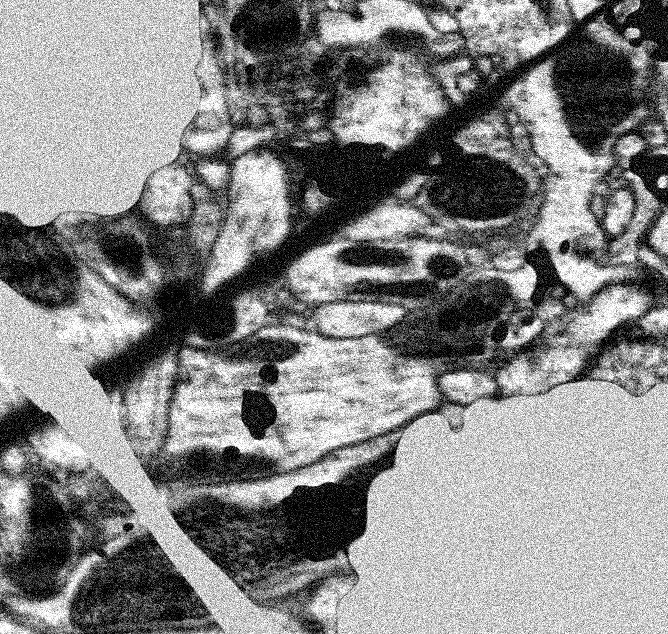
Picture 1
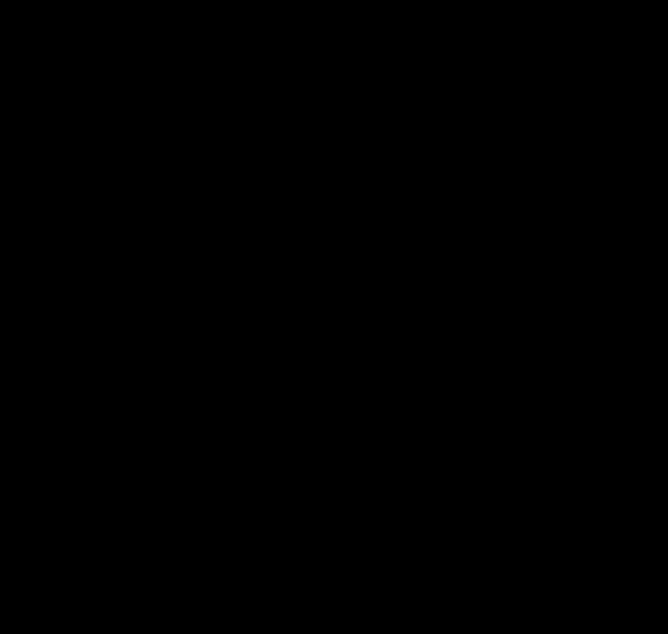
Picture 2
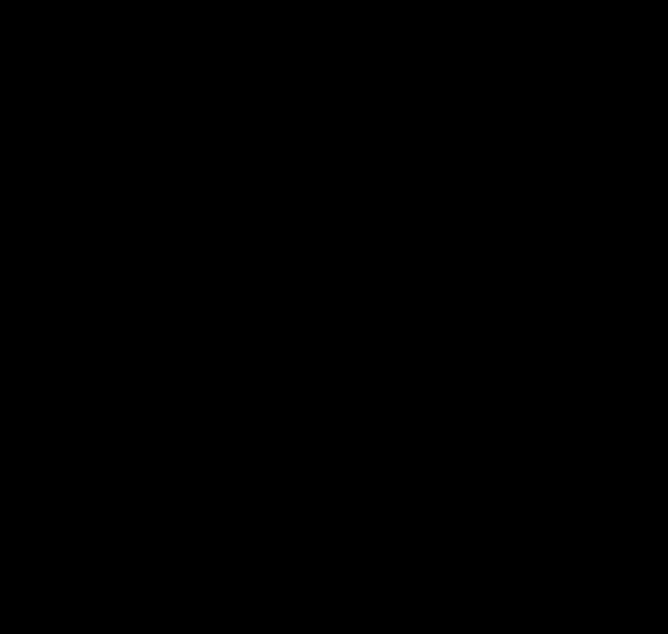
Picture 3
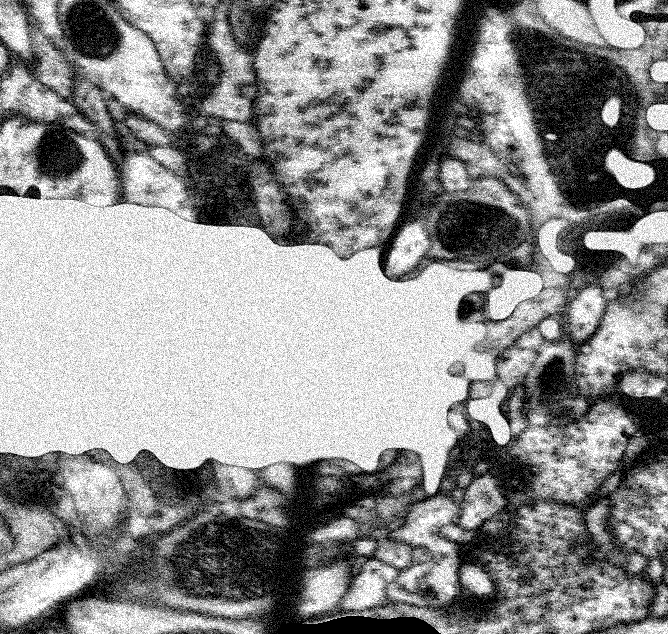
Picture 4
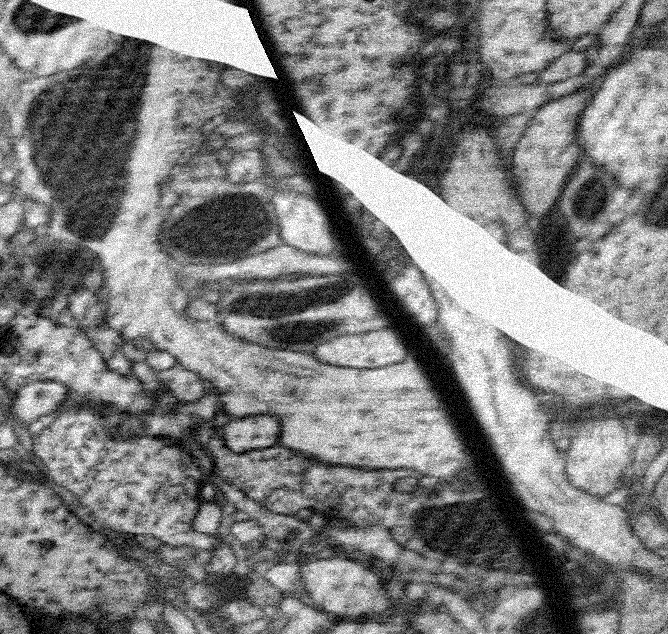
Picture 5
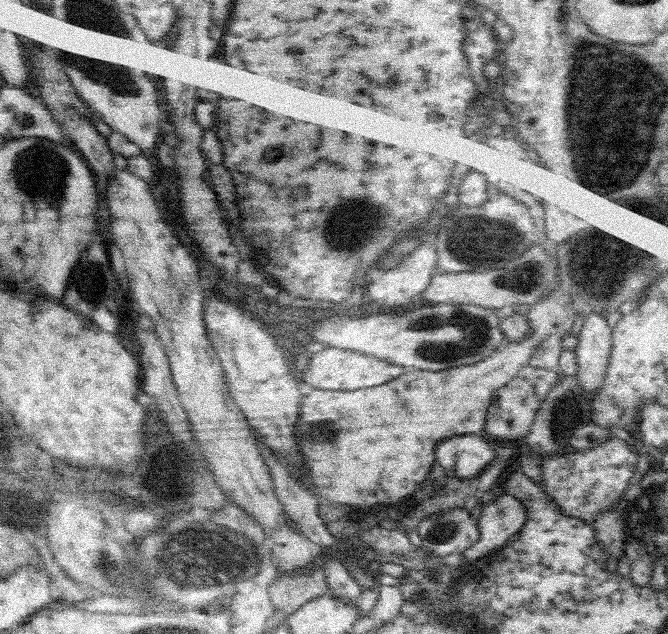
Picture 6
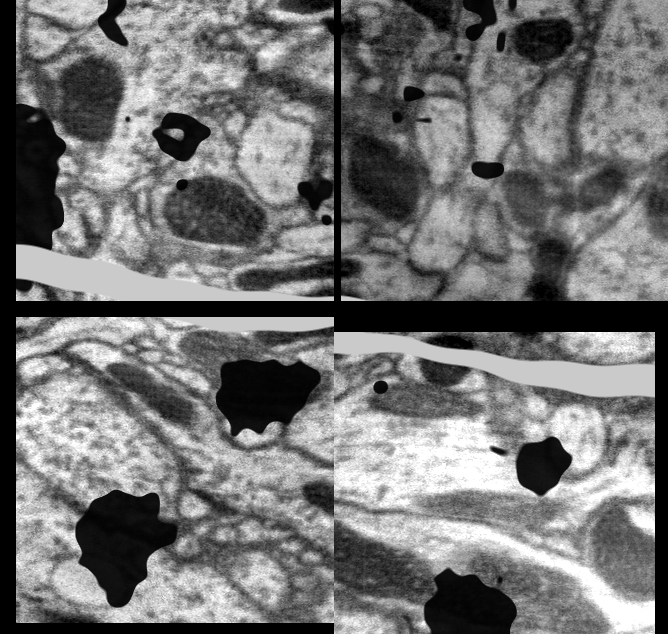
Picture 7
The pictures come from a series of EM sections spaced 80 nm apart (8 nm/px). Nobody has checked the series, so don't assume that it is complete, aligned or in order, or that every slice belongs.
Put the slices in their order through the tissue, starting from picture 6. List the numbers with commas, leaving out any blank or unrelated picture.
6, 4, 5, 1, 7

